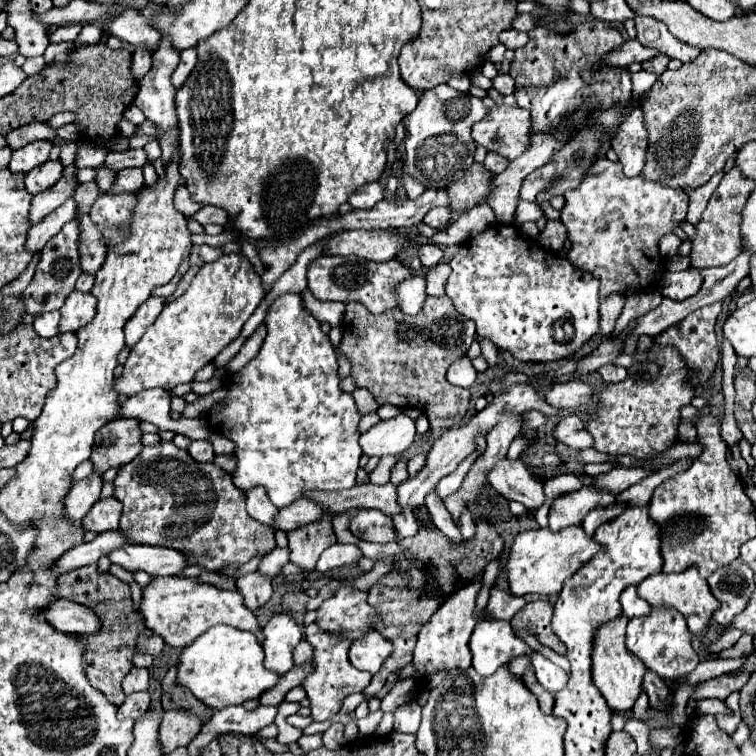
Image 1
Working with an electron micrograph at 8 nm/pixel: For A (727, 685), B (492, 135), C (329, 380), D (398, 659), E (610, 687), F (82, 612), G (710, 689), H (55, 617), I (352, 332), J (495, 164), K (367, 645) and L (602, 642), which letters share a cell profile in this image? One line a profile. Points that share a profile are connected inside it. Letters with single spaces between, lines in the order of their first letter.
A G
B
C
D
E L
F H
I
J
K

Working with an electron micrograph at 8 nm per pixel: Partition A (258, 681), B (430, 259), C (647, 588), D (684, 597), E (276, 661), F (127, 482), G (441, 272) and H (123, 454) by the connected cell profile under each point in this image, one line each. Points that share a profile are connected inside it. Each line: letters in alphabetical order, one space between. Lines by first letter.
A
B
C D
E
F
G
H

